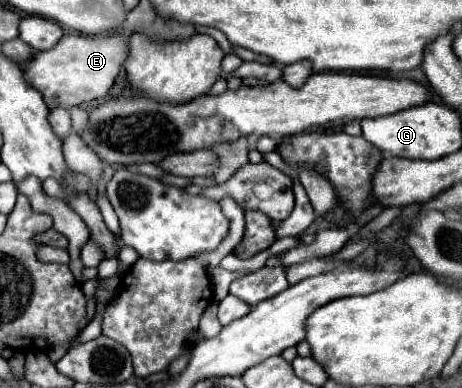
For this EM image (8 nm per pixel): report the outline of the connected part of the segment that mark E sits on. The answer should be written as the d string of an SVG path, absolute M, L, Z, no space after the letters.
M66 34L54 48L36 52L22 66L22 72L26 82L44 96L46 104L54 104L60 100L60 106L70 108L106 96L126 56L128 56L128 38L122 34L94 36L94 38Z

